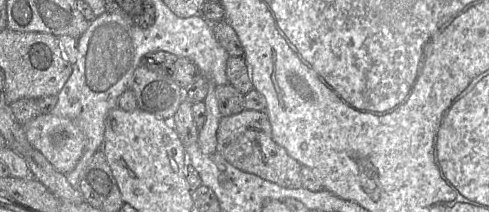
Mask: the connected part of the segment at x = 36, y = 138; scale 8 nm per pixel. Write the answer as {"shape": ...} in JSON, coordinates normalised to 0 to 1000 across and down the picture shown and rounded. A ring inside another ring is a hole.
{"shape":[[[82,533],[47,613],[59,675],[129,821],[147,807],[170,726],[174,642],[145,566]]]}

